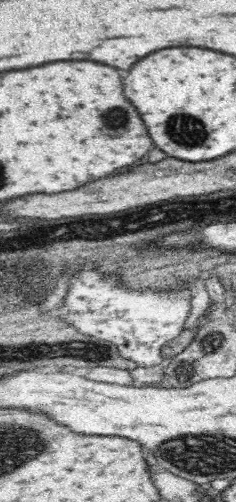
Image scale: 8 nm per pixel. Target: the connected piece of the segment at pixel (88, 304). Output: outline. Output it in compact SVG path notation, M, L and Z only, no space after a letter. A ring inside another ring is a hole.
M84 265L80 277L70 281L70 291L66 294L64 305L58 309L60 317L74 325L80 333L92 335L114 343L120 356L140 367L152 367L162 363L162 351L166 343L179 336L184 329L186 317L190 313L190 291L180 293L144 293L142 295L126 291L116 285L116 279L102 279L92 265Z

